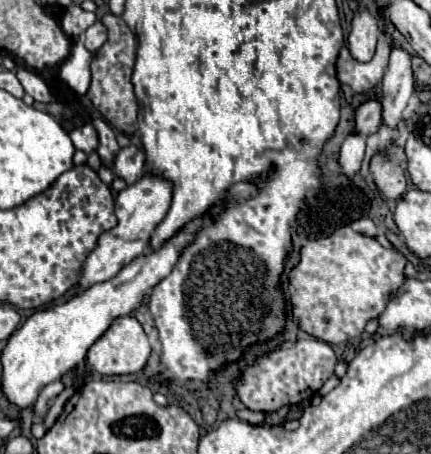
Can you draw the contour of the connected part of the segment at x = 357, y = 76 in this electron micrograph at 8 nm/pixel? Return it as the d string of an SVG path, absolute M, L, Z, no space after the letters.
M380 35L376 55L370 63L360 63L354 60L346 46L344 46L336 62L336 73L340 83L348 85L352 91L368 93L384 75L384 69L388 65L390 55L390 43L386 35Z

